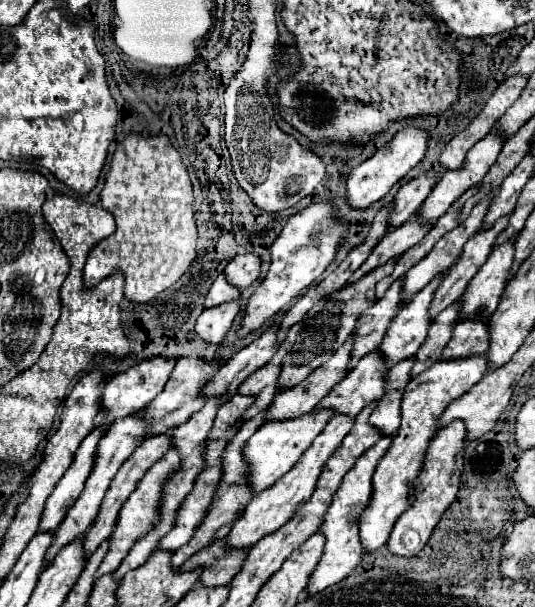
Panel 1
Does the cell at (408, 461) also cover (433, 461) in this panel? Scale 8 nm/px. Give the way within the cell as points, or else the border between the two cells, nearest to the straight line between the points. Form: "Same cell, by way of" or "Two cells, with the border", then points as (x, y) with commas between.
Two cells, with the border (388, 538), (396, 520), (403, 514), (403, 511), (411, 508), (414, 480), (418, 477), (419, 471), (422, 470), (423, 455), (439, 427)

